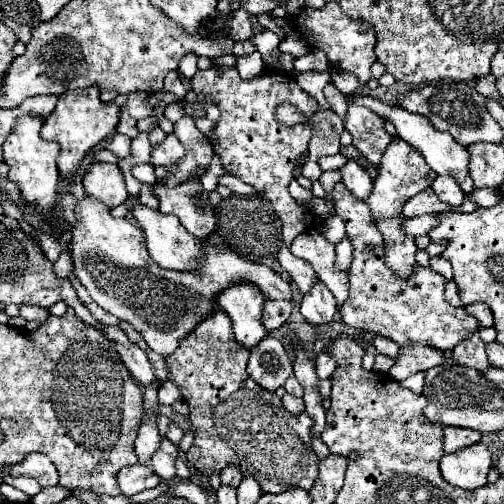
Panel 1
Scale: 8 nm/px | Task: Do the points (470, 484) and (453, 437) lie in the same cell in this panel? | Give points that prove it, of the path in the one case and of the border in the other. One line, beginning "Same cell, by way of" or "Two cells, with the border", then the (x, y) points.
Two cells, with the border (445, 453), (453, 454), (454, 452), (458, 452), (458, 450), (463, 450), (468, 446), (473, 446), (474, 444), (480, 442)

